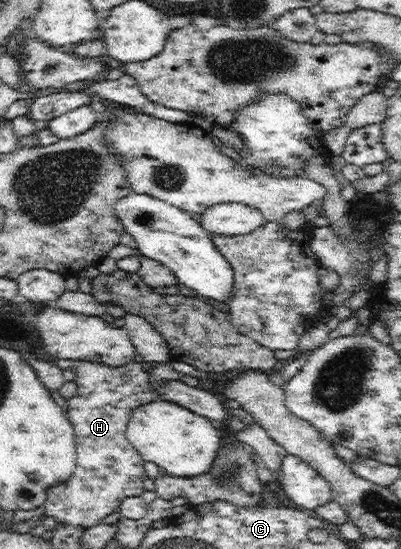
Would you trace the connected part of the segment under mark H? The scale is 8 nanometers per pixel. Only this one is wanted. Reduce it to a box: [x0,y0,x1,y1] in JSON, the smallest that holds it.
[44,359,162,529]

